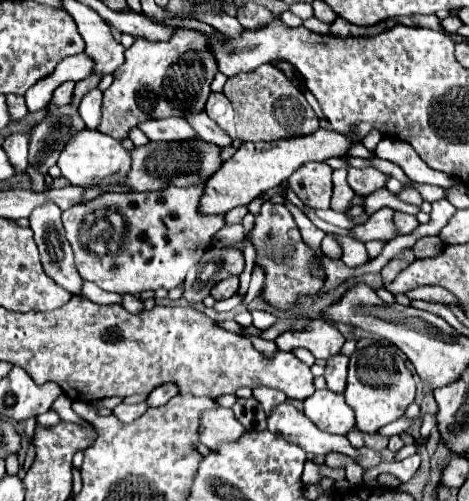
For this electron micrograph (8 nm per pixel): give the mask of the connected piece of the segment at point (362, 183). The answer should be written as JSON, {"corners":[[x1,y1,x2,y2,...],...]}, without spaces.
{"corners":[[349,168,349,174,347,174,347,182,357,196,365,196,365,194,371,194,371,192,383,188,387,178,389,176,385,176,383,172,379,172,375,168,361,168,361,170]]}

